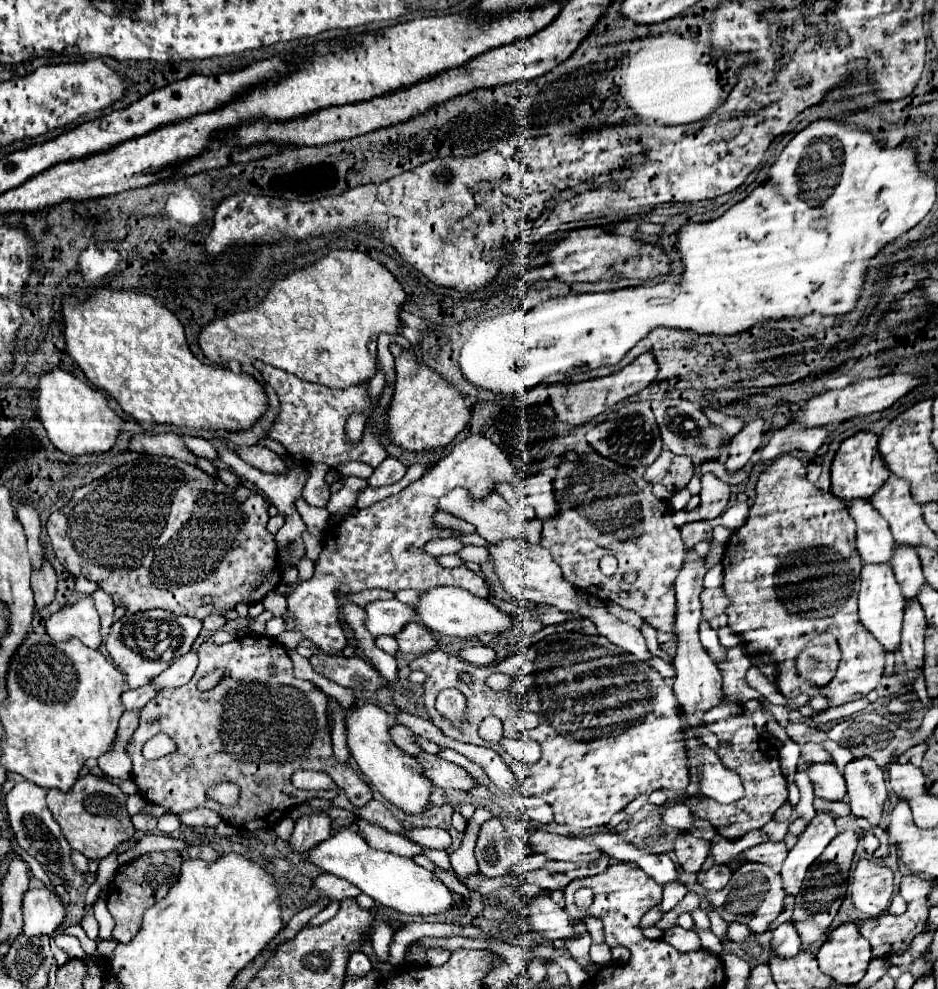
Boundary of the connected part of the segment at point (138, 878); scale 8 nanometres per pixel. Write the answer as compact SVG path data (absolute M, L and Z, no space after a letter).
M191 846L185 852L151 852L151 854L143 854L137 860L123 864L117 868L117 874L113 878L113 882L109 884L109 898L107 898L107 908L111 912L111 916L115 918L115 930L113 930L113 938L117 942L131 942L133 936L139 932L141 928L141 918L143 912L147 908L151 908L157 900L165 898L169 888L177 882L179 878L179 866L185 860L195 860L201 858L205 862L215 862L219 858L219 854L209 848L209 846Z

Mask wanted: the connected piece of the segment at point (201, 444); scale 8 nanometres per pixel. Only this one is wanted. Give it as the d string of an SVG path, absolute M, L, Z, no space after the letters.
M183 436L183 442L191 448L191 452L195 452L195 456L207 458L209 462L217 460L217 448L211 442L207 442L203 438L191 438L191 436Z

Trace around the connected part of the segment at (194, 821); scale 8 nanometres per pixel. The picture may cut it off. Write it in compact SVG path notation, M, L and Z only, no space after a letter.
M198 808L179 815L179 818L184 825L188 826L208 826L215 827L222 818L214 811L208 808Z

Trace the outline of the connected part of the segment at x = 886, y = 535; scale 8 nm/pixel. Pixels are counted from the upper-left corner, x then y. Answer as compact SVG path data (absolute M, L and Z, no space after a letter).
M851 500L849 514L857 524L857 550L863 564L887 564L895 550L887 522L867 500Z

